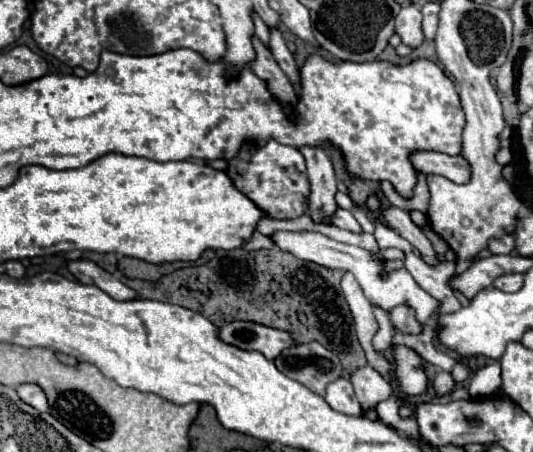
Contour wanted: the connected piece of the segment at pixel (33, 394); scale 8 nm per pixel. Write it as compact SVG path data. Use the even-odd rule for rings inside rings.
M23 384L17 388L17 394L25 404L33 406L37 412L47 412L47 398L43 396L43 390L39 386Z

